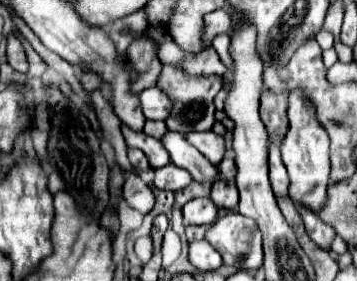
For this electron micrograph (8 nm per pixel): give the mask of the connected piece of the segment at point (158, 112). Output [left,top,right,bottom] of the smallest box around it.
[141,87,171,119]

